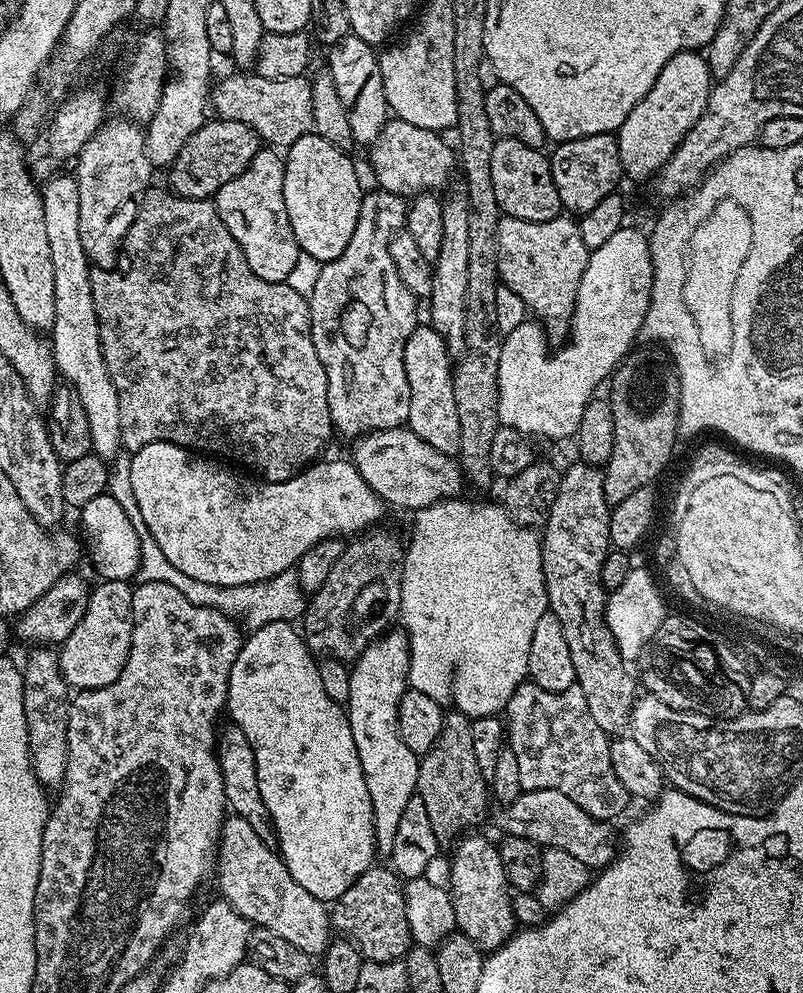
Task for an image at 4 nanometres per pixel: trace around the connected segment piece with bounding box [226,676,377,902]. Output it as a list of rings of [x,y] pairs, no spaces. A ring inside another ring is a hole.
[[[304,676],[304,704],[274,704],[270,708],[262,706],[226,706],[227,715],[231,723],[237,724],[246,734],[250,746],[254,750],[254,762],[258,766],[258,790],[262,790],[262,802],[266,802],[268,819],[276,829],[276,844],[280,859],[283,860],[286,870],[290,870],[290,878],[302,886],[302,890],[310,890],[314,898],[325,902],[334,902],[362,875],[366,869],[373,867],[372,856],[377,855],[376,839],[374,838],[374,822],[372,821],[372,807],[370,806],[370,790],[366,790],[366,778],[362,774],[362,762],[358,758],[358,746],[354,746],[354,734],[350,734],[348,713],[323,688],[312,688],[312,676]]]

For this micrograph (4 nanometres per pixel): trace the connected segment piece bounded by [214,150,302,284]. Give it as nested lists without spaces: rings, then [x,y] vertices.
[[[262,150],[230,182],[226,182],[217,190],[214,203],[226,230],[234,234],[238,246],[242,246],[242,254],[246,254],[246,262],[258,278],[266,282],[285,283],[288,275],[302,260],[298,242],[294,238],[294,230],[290,226],[290,218],[286,214],[286,198],[284,197],[284,161],[285,157],[276,150]]]

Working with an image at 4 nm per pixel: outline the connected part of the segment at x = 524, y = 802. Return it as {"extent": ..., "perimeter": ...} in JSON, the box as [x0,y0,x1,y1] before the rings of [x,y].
{"extent":[499,790,618,870],"perimeter":[[[530,790],[521,792],[518,798],[514,798],[509,804],[503,805],[499,809],[500,824],[503,830],[509,836],[526,838],[530,842],[539,844],[541,849],[557,848],[558,850],[567,850],[569,854],[574,854],[574,858],[582,861],[589,870],[599,870],[607,868],[618,855],[618,836],[612,833],[613,825],[607,820],[595,820],[574,798],[566,798],[562,790]]]}

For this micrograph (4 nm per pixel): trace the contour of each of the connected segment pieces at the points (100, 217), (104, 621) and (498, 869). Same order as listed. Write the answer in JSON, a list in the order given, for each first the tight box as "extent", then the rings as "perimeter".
[{"extent":[74,118,154,270],"perimeter":[[[124,118],[109,119],[86,142],[74,161],[74,175],[78,182],[78,231],[82,238],[82,250],[86,250],[89,265],[100,270],[117,267],[116,256],[121,255],[122,245],[134,218],[140,209],[140,199],[149,191],[154,167],[144,153],[144,135],[141,125]]]},{"extent":[58,580,133,690],"perimeter":[[[100,580],[97,585],[89,591],[82,620],[58,648],[60,669],[72,690],[110,686],[122,674],[122,666],[126,666],[130,654],[133,585],[127,580]]]},{"extent":[448,834,517,953],"perimeter":[[[476,834],[461,836],[451,849],[451,852],[453,851],[452,869],[448,872],[448,880],[452,883],[452,888],[450,887],[450,903],[454,910],[457,929],[465,932],[485,953],[490,953],[495,948],[502,947],[513,932],[517,931],[516,915],[512,909],[514,892],[506,878],[506,870],[502,866],[499,847],[495,843],[491,844],[484,836],[472,835]]]}]

